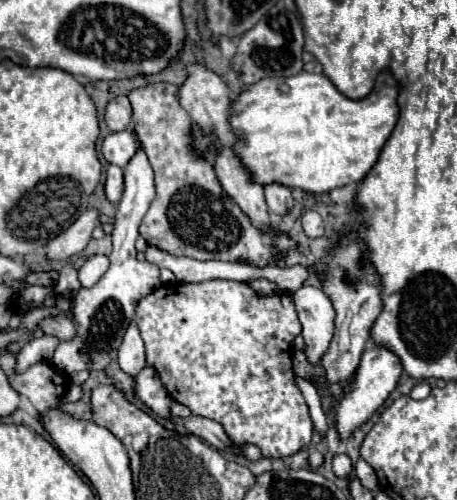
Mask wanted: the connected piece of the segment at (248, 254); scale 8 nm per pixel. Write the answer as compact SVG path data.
M165 82L147 84L143 88L133 90L129 94L129 102L133 108L133 128L155 172L157 194L139 226L139 234L147 240L147 244L157 246L159 250L165 250L173 256L189 256L195 260L227 260L227 262L247 260L249 264L255 264L255 266L275 264L281 258L281 254L273 252L273 246L271 246L273 234L257 230L249 222L249 218L241 212L241 208L227 196L227 192L221 190L221 184L215 176L213 166L207 160L193 154L191 136L189 136L191 118L177 102L177 86L165 84Z

